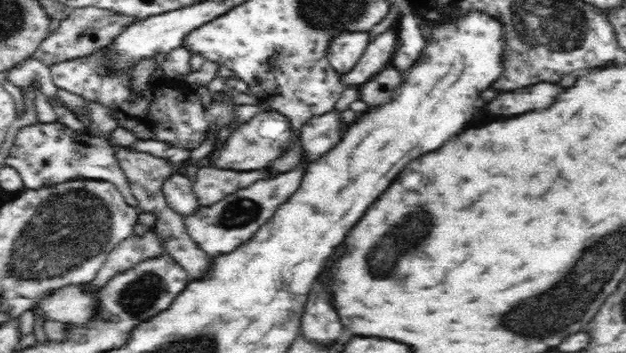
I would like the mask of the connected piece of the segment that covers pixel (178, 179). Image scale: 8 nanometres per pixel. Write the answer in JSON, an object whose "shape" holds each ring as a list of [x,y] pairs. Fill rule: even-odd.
{"shape":[[[179,173],[167,177],[162,184],[168,207],[181,216],[190,215],[199,207],[196,196],[193,196],[193,182],[186,175]]]}

